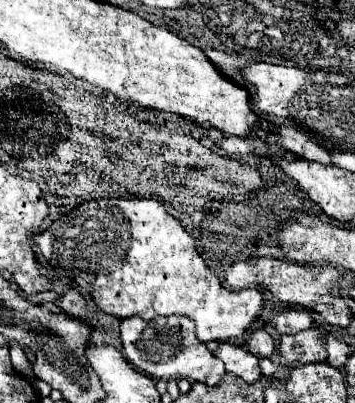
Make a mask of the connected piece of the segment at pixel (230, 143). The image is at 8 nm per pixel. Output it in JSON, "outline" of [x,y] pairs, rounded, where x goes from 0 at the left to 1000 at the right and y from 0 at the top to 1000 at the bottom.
{"outline":[[[594,313],[589,318],[572,318],[572,328],[577,328],[583,342],[600,342],[600,357],[606,362],[628,367],[645,382],[713,382],[713,362],[690,342],[673,342],[673,337],[634,342],[623,328],[606,328]]]}

